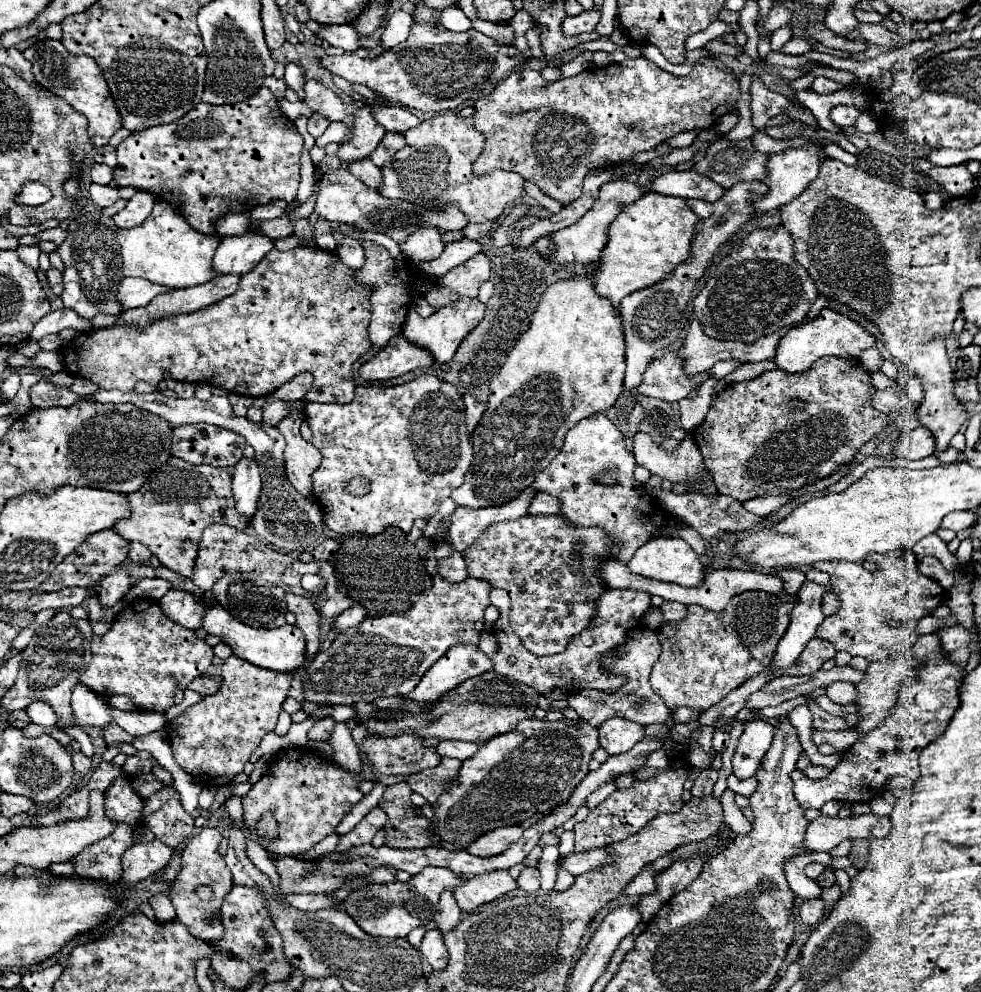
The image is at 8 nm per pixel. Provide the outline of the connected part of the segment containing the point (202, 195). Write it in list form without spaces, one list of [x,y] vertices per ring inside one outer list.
[[[260,87],[260,91],[244,103],[224,107],[198,103],[192,111],[188,111],[188,115],[168,125],[158,125],[128,135],[116,147],[118,165],[114,167],[114,181],[118,187],[134,187],[154,195],[174,207],[194,231],[218,237],[216,219],[226,213],[246,213],[276,199],[284,199],[286,203],[294,201],[300,183],[298,161],[304,149],[302,145],[302,135],[294,123],[282,115],[272,91],[268,91],[268,87]]]

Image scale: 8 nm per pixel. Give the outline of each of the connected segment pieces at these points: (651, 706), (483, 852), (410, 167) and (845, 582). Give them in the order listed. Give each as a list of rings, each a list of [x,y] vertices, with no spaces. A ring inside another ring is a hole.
[[[636,627],[628,631],[626,641],[620,647],[614,647],[612,651],[606,651],[606,655],[600,657],[600,665],[614,675],[626,677],[626,683],[614,691],[614,693],[604,693],[596,689],[580,689],[574,691],[568,697],[568,705],[582,717],[588,719],[592,725],[600,725],[606,719],[620,717],[620,719],[630,719],[640,725],[652,725],[652,723],[672,723],[672,711],[664,705],[664,699],[652,691],[650,685],[650,671],[660,655],[660,643],[656,639],[656,633],[646,627]]]
[[[520,825],[504,827],[504,829],[496,829],[496,831],[488,831],[488,833],[482,835],[480,839],[476,839],[476,841],[472,843],[472,847],[468,847],[468,853],[478,855],[478,857],[500,855],[500,853],[506,851],[514,841],[518,841],[522,833],[524,833],[524,829],[522,829]]]
[[[440,115],[422,121],[418,127],[406,131],[406,147],[398,151],[390,165],[382,169],[384,183],[380,195],[388,199],[404,199],[408,203],[424,207],[456,205],[468,219],[468,223],[494,221],[526,195],[526,179],[510,171],[492,171],[482,177],[474,177],[472,161],[484,147],[484,137],[472,127],[472,119],[458,119],[456,115]]]
[[[900,549],[892,553],[872,553],[866,560],[876,563],[876,571],[866,571],[863,563],[847,561],[820,561],[812,567],[826,571],[830,575],[830,585],[840,599],[840,611],[826,617],[816,629],[816,637],[830,641],[836,651],[846,651],[850,655],[866,657],[868,661],[884,661],[894,651],[910,651],[918,635],[910,623],[916,625],[920,617],[932,613],[944,601],[944,589],[936,585],[934,579],[924,577],[918,569],[918,561],[912,551]],[[886,621],[896,621],[898,627],[886,625]]]

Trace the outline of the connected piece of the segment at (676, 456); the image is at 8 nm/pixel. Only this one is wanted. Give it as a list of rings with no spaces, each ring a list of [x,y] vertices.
[[[636,433],[634,435],[634,451],[636,451],[636,463],[652,471],[652,475],[658,475],[662,479],[670,479],[672,483],[694,479],[700,469],[704,467],[700,449],[696,443],[682,443],[674,453],[664,451],[658,447],[650,435]]]

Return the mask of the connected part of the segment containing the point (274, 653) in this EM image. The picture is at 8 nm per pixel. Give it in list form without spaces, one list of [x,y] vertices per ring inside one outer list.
[[[208,603],[204,617],[202,617],[202,629],[208,635],[220,637],[222,643],[228,643],[236,657],[248,659],[254,665],[272,669],[272,671],[296,671],[306,661],[306,645],[304,635],[294,625],[282,625],[276,629],[254,629],[240,621],[236,621],[230,613],[226,613],[220,603]]]

